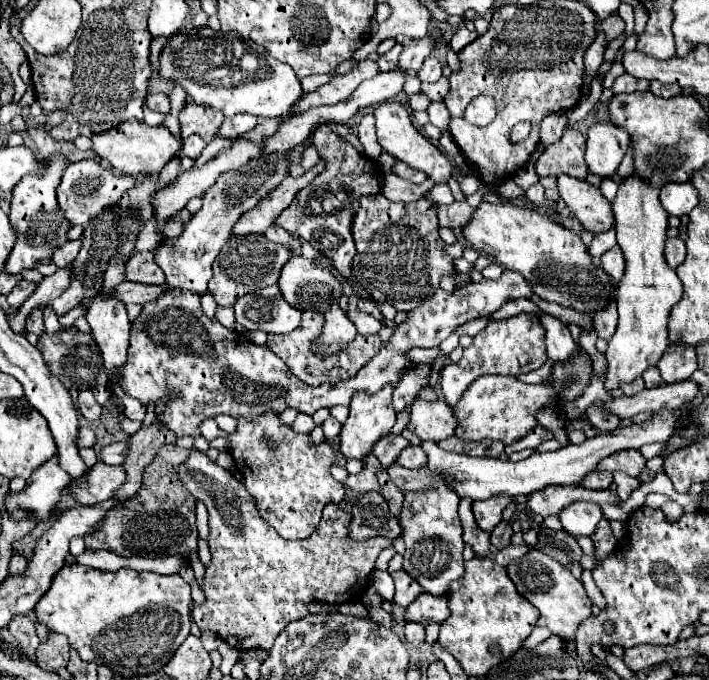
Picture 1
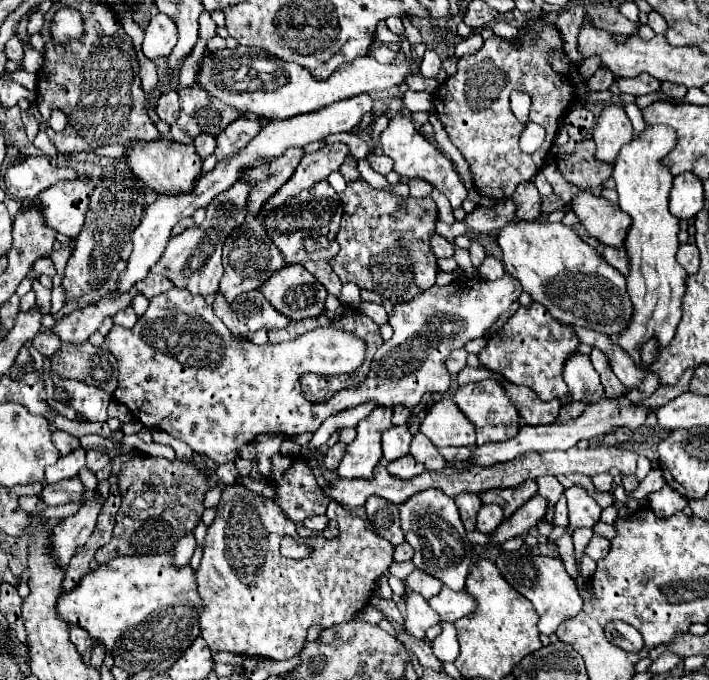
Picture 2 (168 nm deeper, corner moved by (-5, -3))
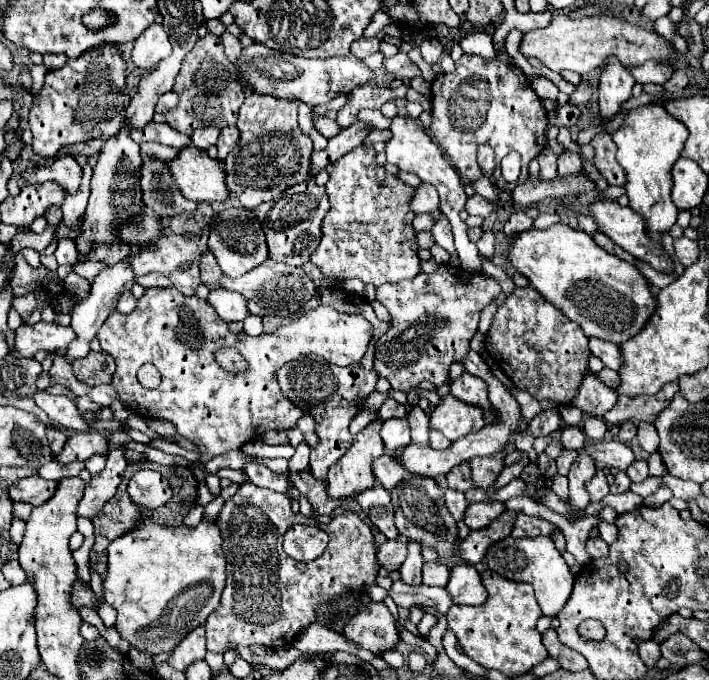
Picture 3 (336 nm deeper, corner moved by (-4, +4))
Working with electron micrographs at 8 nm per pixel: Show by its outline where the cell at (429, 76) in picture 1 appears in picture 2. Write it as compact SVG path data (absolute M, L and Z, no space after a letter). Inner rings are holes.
M426 50L422 66L420 66L420 74L426 76L426 78L436 78L438 72L440 72L440 66L442 66L440 56L436 52L432 52L432 50Z

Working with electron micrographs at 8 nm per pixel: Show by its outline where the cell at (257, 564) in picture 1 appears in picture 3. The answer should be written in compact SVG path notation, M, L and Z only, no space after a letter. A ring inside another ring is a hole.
M253 483L241 485L237 495L225 503L225 507L221 509L221 513L217 517L217 525L223 535L223 551L227 557L227 585L223 589L219 607L205 621L209 651L225 653L229 643L237 643L237 645L245 645L245 647L263 645L269 649L289 647L293 637L301 629L309 627L315 621L317 605L325 605L329 601L333 601L333 597L339 597L347 591L363 593L369 585L375 583L375 575L377 575L375 539L373 539L371 529L357 517L357 513L345 511L343 515L333 517L331 523L325 523L325 525L317 523L317 521L309 523L309 525L323 527L323 531L327 531L329 545L321 557L317 557L315 561L309 561L307 565L293 561L283 551L283 533L291 525L297 525L297 523L303 525L305 521L309 521L309 519L305 519L301 513L295 515L291 511L291 503L285 493L261 489Z

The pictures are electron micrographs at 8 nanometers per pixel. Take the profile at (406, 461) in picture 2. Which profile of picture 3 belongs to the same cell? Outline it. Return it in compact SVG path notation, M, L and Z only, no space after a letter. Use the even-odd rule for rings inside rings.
M383 455L373 461L373 475L375 481L379 481L381 487L385 487L387 491L393 489L399 481L409 479L409 473L405 473L405 469L401 469L401 465L397 465L397 461L393 461L393 457L389 455Z

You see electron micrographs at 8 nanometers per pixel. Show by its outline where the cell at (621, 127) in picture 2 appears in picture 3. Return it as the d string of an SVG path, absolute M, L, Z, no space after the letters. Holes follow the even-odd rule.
M609 57L607 63L601 67L601 79L599 79L599 111L601 117L613 119L613 115L619 111L621 103L631 97L631 89L635 85L635 79L629 69L625 69L617 57Z

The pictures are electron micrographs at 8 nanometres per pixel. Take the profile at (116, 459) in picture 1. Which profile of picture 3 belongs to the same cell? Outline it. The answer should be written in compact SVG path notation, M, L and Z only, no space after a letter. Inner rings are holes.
M49 461L47 465L43 465L37 475L41 475L43 479L51 479L51 481L59 481L59 479L65 479L65 477L73 477L73 475L79 475L79 471L85 467L85 463L69 463L69 465L63 465L63 463L55 463L55 461Z

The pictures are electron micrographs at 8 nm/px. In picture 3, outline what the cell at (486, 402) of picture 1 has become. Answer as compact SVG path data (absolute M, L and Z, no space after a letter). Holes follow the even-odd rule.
M463 373L459 379L455 379L451 383L451 391L449 391L453 397L465 401L465 403L471 403L471 405L479 405L485 409L485 419L491 423L495 421L495 409L489 405L489 399L487 399L487 385L485 381L481 381L479 377L473 377L471 373Z

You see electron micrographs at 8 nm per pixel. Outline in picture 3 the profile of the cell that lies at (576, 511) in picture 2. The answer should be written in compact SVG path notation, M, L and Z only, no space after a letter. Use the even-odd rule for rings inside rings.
M579 453L577 459L571 465L569 471L569 499L571 505L585 509L589 503L589 497L585 493L585 481L589 481L595 475L595 463L587 453Z

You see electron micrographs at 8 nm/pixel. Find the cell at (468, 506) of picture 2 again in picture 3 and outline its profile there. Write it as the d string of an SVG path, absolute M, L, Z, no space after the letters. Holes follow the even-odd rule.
M447 489L445 491L445 505L449 507L449 513L453 515L453 519L455 521L461 521L469 503L467 503L467 499L465 499L463 493L453 491L453 489Z

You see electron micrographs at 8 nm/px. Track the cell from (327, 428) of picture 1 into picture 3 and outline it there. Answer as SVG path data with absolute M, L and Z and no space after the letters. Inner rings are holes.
M363 409L357 417L353 417L353 421L351 421L351 433L353 435L357 435L361 429L365 429L369 423L373 423L373 421L377 421L377 411L371 411L371 409Z

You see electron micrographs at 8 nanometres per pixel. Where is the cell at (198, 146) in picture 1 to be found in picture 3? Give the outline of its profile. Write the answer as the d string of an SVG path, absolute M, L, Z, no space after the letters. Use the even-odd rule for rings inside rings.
M201 127L195 129L191 135L191 145L197 149L207 149L209 145L215 145L219 137L219 129L217 127Z

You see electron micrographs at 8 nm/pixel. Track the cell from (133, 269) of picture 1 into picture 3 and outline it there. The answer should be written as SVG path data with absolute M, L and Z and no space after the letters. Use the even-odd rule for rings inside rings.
M149 273L141 279L137 279L137 283L143 285L145 289L149 289L149 287L171 287L171 281L167 277L161 277L159 273Z

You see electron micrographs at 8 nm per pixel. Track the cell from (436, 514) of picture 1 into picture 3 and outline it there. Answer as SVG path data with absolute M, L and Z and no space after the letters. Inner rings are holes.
M413 475L409 481L401 481L397 487L391 489L391 503L395 507L395 527L401 535L423 541L425 547L435 547L441 559L449 559L455 553L457 541L457 523L449 515L443 503L443 489L435 483L435 479Z

